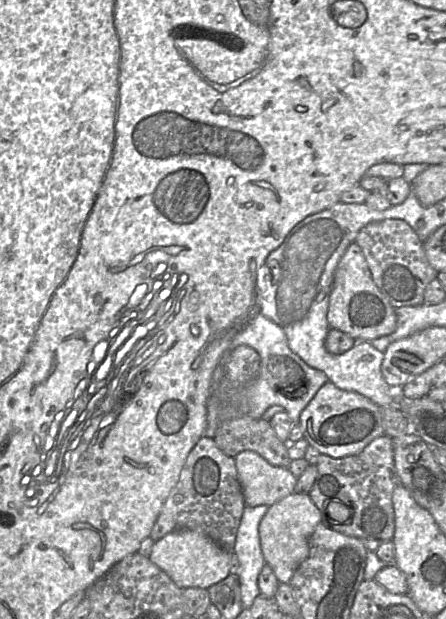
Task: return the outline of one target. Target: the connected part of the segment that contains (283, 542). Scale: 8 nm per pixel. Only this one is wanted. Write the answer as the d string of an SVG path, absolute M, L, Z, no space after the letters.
M292 493L271 505L259 524L260 546L266 565L273 570L279 583L289 583L296 569L309 555L309 538L322 520L321 511L308 493Z

